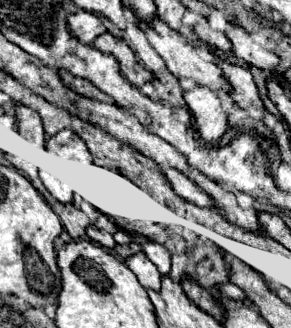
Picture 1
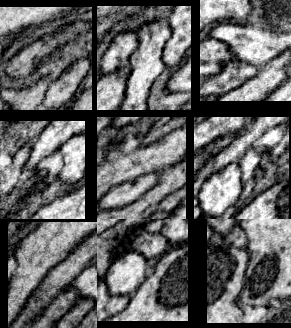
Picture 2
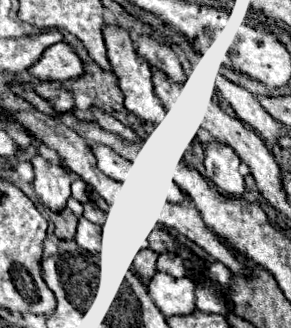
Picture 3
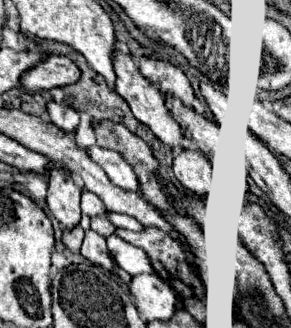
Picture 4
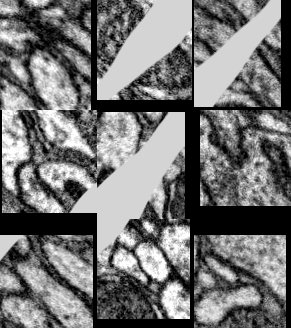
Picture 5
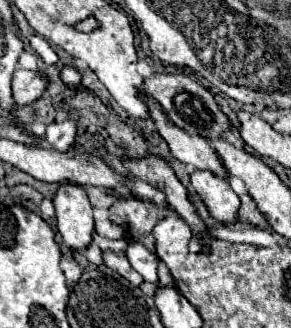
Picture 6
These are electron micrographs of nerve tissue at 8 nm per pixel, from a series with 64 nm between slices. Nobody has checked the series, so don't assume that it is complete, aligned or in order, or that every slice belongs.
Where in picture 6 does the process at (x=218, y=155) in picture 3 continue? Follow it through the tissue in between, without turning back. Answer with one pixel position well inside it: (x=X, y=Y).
(x=215, y=194)

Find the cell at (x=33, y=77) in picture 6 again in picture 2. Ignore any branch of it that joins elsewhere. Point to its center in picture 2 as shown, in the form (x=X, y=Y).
(x=211, y=56)

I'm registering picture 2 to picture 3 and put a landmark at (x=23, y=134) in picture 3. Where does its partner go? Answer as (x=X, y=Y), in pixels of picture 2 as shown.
(x=249, y=148)

